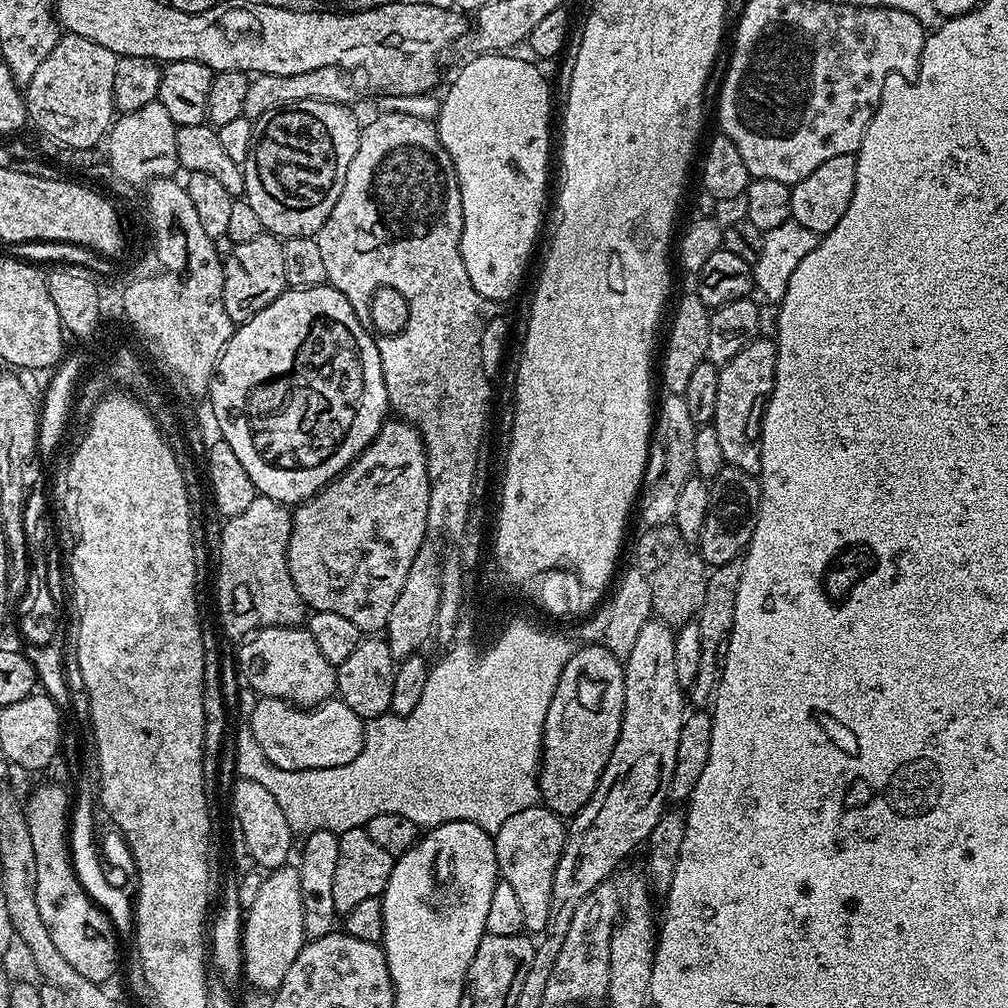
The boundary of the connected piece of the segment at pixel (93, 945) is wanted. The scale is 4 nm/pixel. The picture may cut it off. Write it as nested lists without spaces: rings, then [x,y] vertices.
[[[44,784],[41,788],[34,789],[32,797],[26,800],[26,815],[30,826],[30,838],[34,842],[34,858],[38,862],[38,914],[42,914],[42,922],[46,922],[46,930],[50,930],[50,938],[54,947],[58,949],[58,954],[62,954],[62,958],[66,958],[66,962],[70,962],[70,966],[74,966],[74,970],[82,974],[82,978],[101,986],[107,985],[107,980],[116,972],[116,959],[120,956],[119,950],[116,949],[118,933],[113,928],[111,918],[83,888],[73,868],[69,845],[70,798],[68,802],[67,790],[59,788],[56,784]]]

